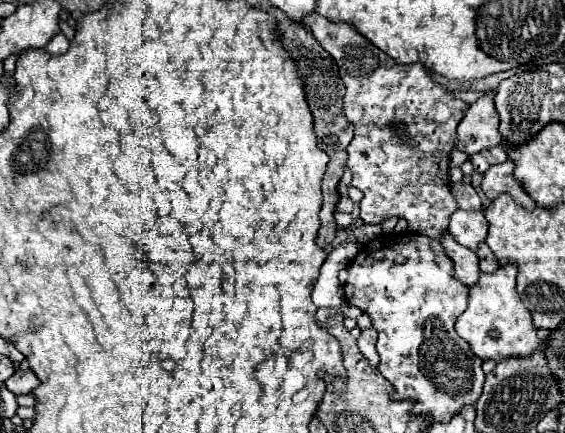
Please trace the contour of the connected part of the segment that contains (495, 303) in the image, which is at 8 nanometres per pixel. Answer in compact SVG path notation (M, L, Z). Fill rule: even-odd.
M500 267L496 273L480 273L478 285L470 289L468 309L456 319L456 331L466 339L482 361L504 361L508 357L530 357L542 343L540 331L534 327L530 311L516 293L516 267Z

